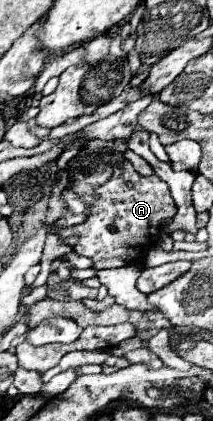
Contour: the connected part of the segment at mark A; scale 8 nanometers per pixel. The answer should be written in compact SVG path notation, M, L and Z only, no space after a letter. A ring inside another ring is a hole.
M126 160L109 181L97 187L95 191L97 193L93 197L77 197L69 187L65 189L65 201L69 203L71 213L83 213L83 207L89 207L89 213L81 225L61 229L59 237L71 237L77 233L79 241L73 249L77 255L89 257L91 261L119 257L129 263L143 263L147 253L145 249L153 247L159 241L163 219L175 215L175 205L169 195L169 187L155 175L141 177ZM127 180L131 181L131 187L125 185L124 181ZM109 217L113 219L113 227L109 227Z

